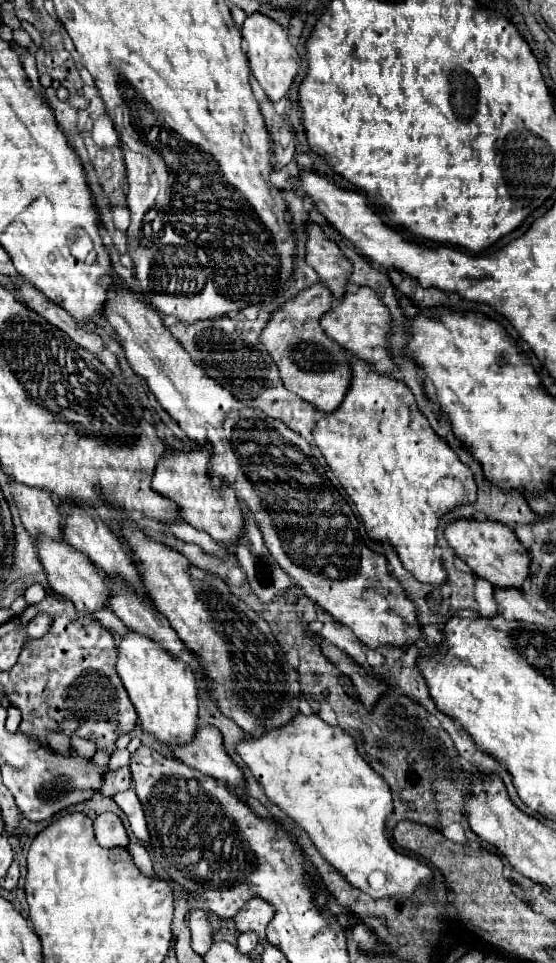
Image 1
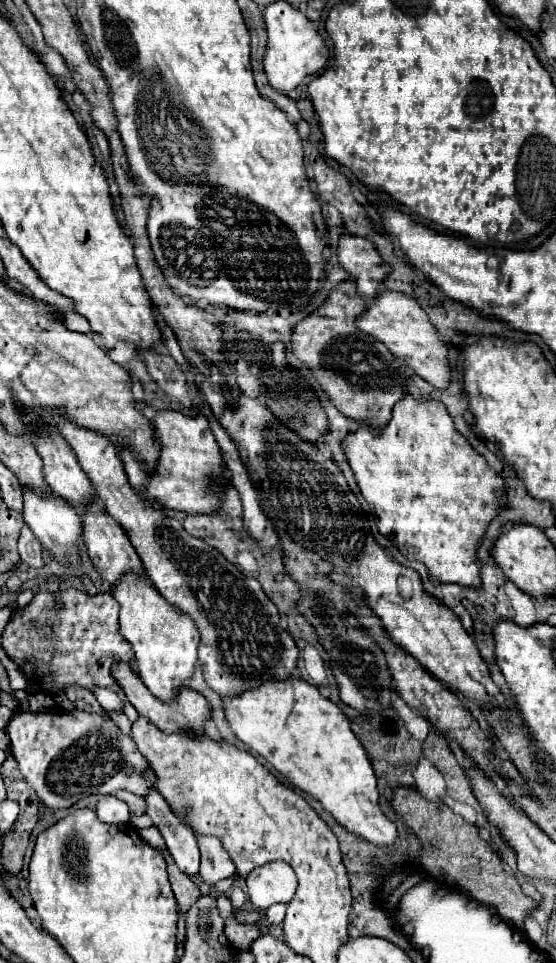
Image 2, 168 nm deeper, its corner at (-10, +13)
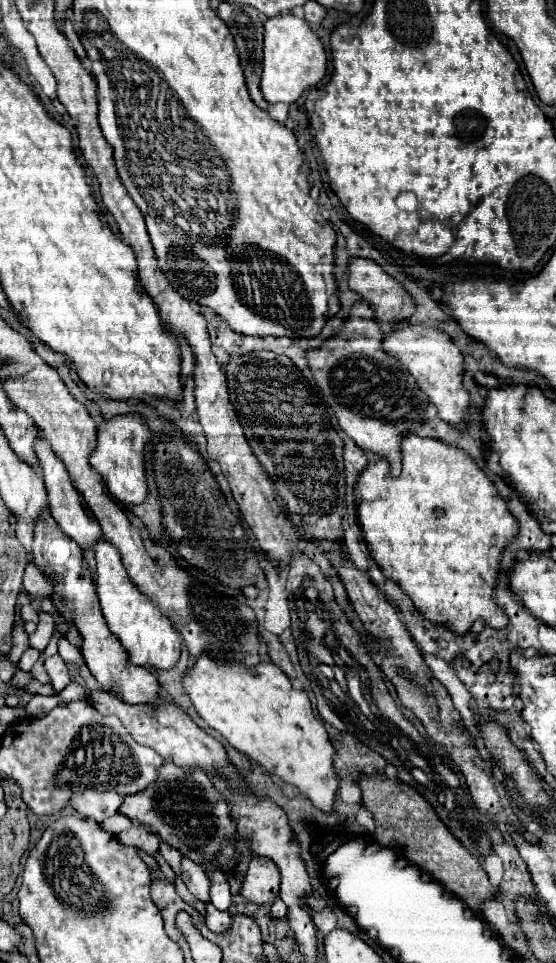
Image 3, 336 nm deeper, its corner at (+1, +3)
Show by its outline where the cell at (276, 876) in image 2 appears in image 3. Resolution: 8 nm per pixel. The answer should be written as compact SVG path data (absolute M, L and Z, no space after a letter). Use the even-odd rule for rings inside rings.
M254 858L244 876L240 896L250 904L268 904L276 900L280 890L280 872L272 860Z

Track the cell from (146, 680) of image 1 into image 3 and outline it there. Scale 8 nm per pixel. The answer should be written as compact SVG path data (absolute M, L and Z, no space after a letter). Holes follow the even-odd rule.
M102 540L96 546L96 594L100 598L100 608L106 618L106 624L112 634L118 636L120 644L128 652L128 664L132 666L148 666L152 670L170 670L176 666L180 658L180 634L174 630L172 622L148 600L144 598L136 584L130 580L118 550Z

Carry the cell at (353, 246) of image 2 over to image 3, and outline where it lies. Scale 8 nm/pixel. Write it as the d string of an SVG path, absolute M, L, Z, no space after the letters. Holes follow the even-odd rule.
M352 258L348 264L348 288L358 292L374 310L378 310L378 320L394 322L410 318L414 304L410 294L388 276L380 264L370 258Z

